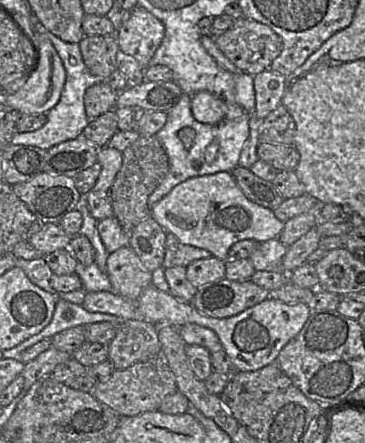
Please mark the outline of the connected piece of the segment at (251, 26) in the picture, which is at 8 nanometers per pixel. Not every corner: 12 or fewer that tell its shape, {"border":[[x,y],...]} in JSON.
{"border":[[245,16],[214,40],[251,76],[283,49],[269,26]]}

